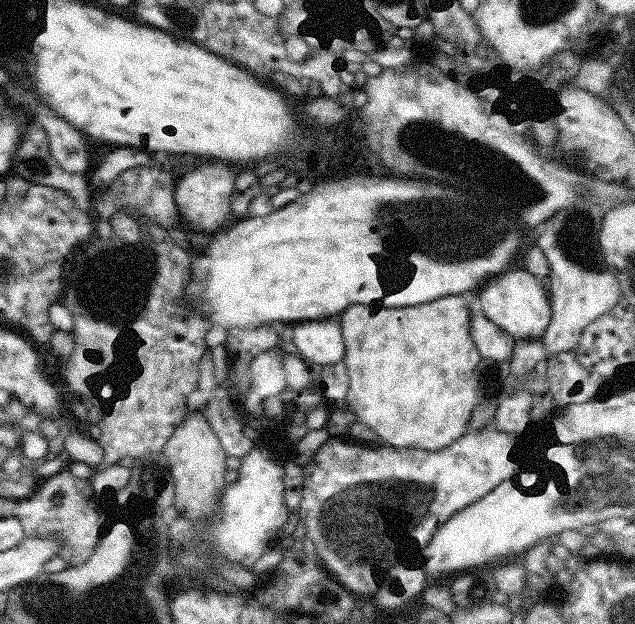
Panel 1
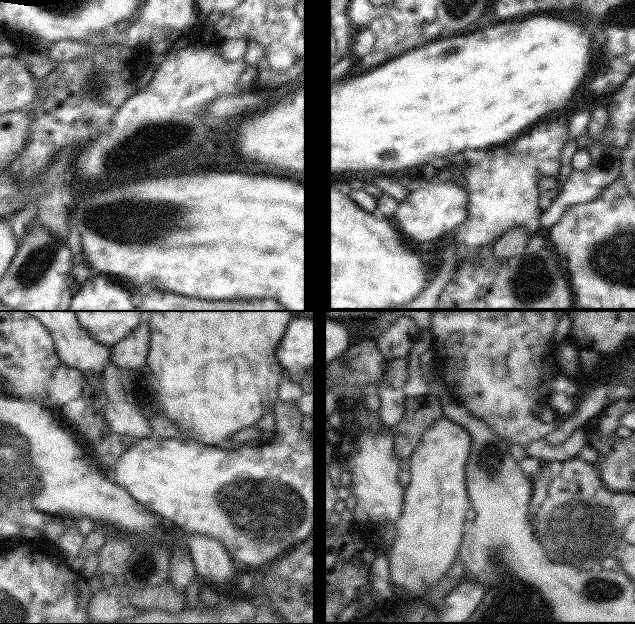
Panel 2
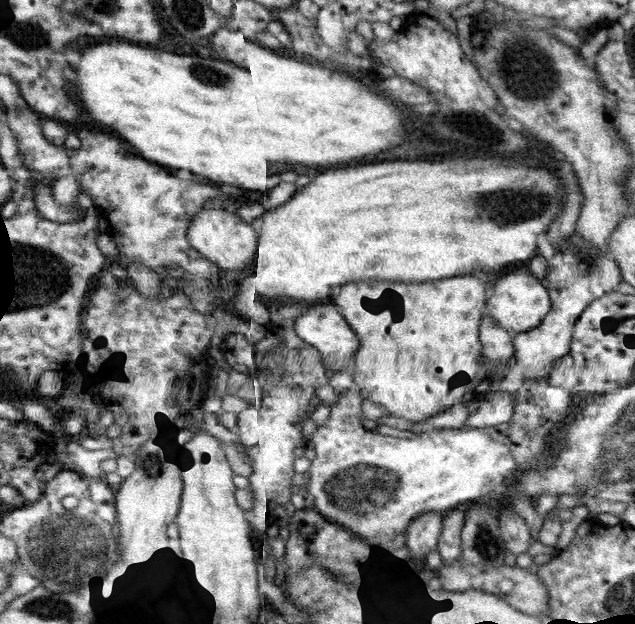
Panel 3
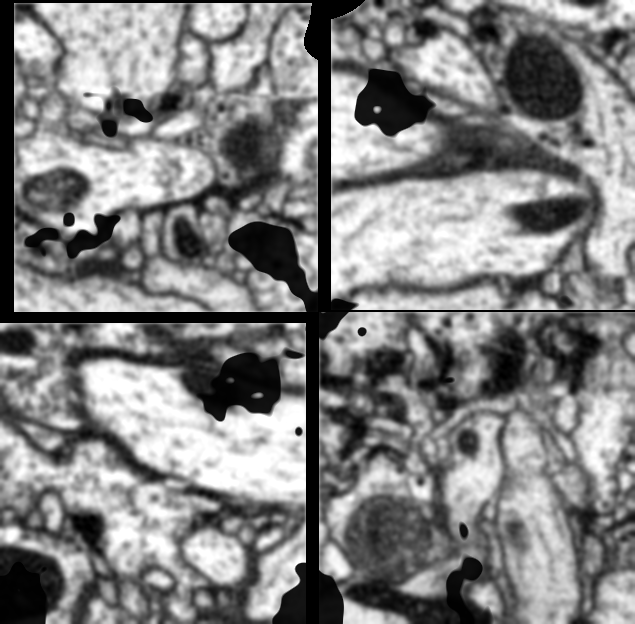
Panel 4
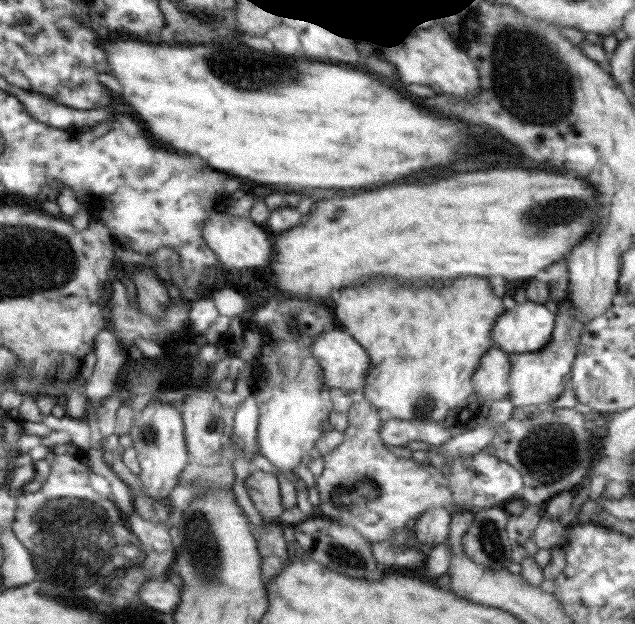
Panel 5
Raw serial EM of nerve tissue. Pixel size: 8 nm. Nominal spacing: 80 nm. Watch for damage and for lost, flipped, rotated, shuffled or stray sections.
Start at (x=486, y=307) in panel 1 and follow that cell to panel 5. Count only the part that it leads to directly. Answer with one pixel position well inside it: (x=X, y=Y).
(x=527, y=328)

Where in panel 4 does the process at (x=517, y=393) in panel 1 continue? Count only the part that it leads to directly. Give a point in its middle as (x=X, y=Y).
(x=188, y=120)

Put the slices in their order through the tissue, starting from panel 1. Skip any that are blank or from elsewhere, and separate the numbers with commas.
1, 2, 3, 4, 5

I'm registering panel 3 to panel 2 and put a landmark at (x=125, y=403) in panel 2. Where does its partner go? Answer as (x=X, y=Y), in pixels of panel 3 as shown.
(x=503, y=389)

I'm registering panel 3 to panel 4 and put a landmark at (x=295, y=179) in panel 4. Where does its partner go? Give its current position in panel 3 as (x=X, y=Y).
(x=598, y=473)

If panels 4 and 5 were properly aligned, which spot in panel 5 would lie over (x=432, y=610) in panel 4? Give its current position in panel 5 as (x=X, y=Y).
(x=113, y=610)

